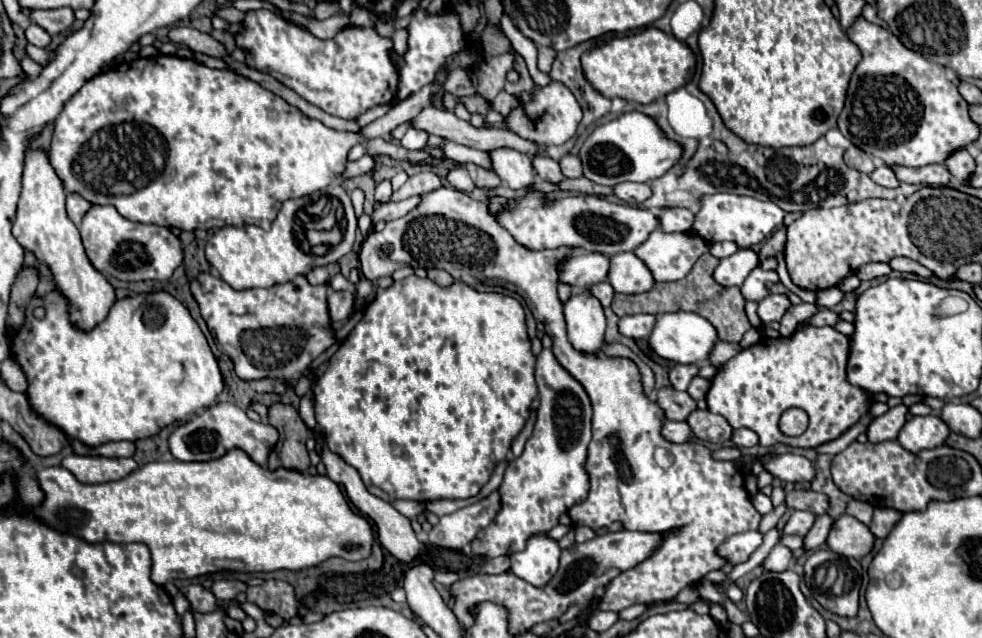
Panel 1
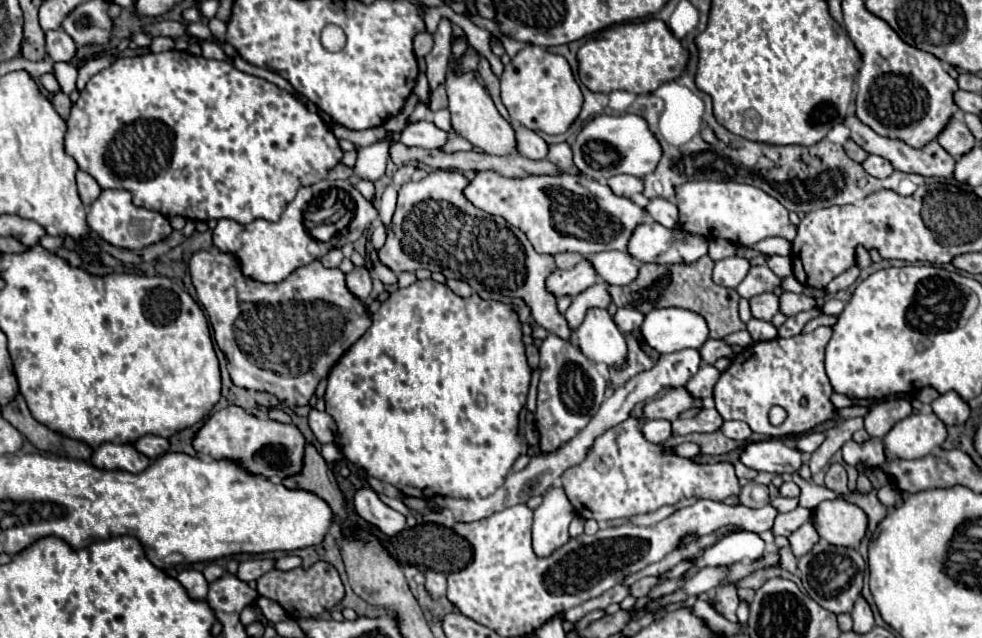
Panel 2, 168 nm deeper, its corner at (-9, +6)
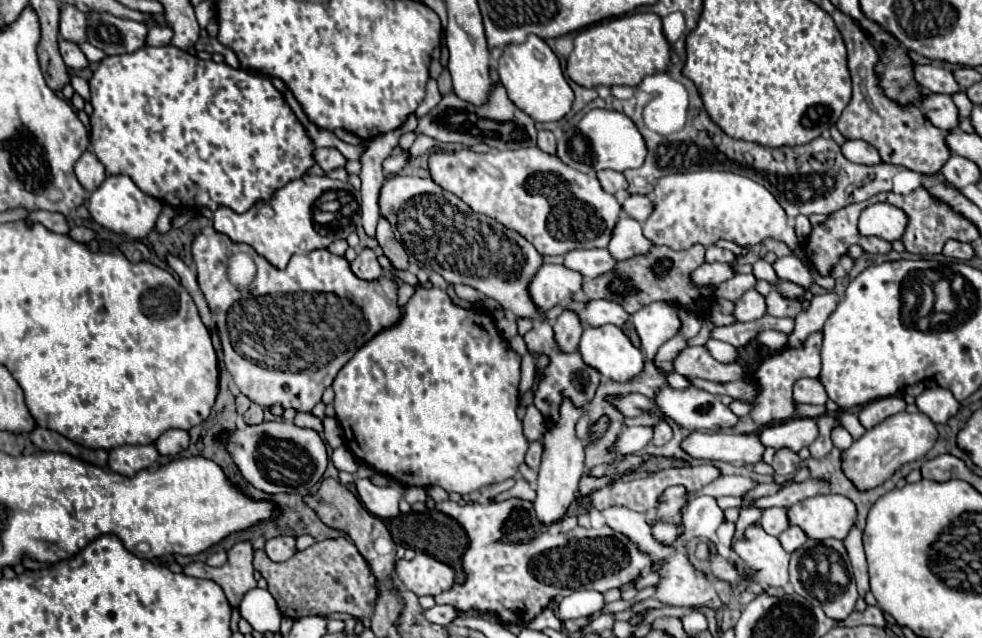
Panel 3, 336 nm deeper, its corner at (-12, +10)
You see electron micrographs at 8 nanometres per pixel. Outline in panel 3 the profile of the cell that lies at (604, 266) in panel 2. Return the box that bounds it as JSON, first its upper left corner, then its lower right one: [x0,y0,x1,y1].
[564,250,616,278]

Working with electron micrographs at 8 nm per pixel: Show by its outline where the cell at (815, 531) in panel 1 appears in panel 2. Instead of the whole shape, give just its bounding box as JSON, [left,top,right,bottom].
[789,522,819,556]

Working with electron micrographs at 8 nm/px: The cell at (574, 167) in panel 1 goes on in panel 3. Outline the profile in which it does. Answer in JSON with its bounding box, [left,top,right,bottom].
[538,130,556,154]

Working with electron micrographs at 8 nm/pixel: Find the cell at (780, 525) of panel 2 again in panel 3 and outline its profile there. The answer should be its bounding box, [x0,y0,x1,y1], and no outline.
[760,508,790,536]

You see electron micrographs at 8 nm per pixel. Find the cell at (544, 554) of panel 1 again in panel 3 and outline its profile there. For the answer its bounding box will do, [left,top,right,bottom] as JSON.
[534,398,584,524]

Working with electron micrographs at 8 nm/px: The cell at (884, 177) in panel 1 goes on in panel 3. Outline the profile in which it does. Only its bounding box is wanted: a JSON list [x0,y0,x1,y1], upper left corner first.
[840,140,880,166]

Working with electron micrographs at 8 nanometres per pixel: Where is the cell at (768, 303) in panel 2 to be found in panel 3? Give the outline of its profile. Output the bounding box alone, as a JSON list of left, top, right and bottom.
[734,290,766,322]

